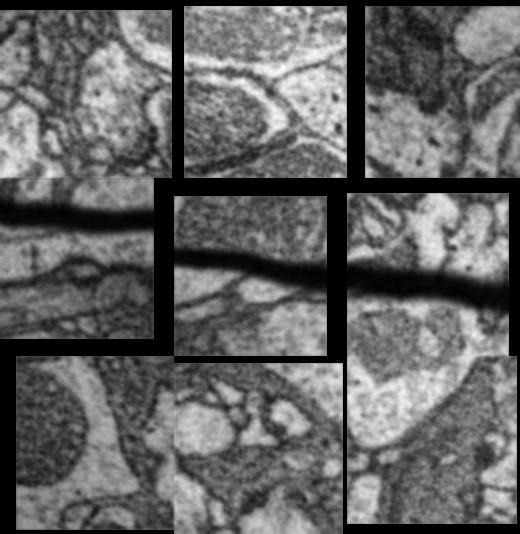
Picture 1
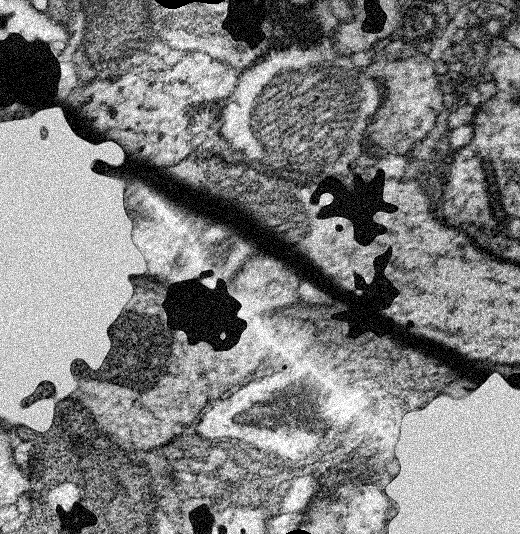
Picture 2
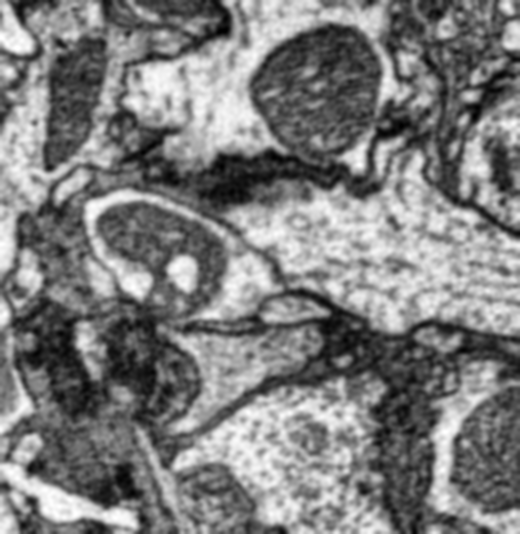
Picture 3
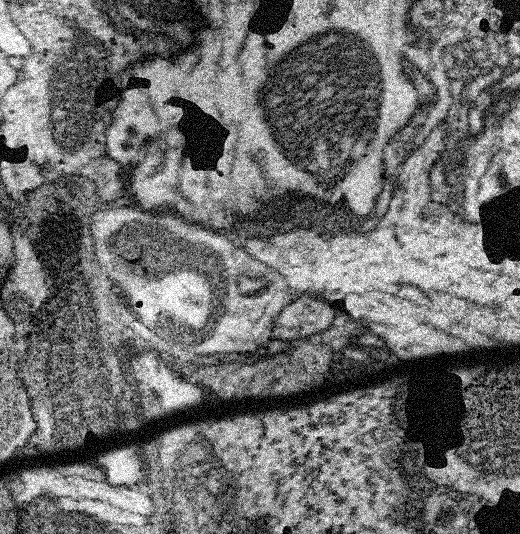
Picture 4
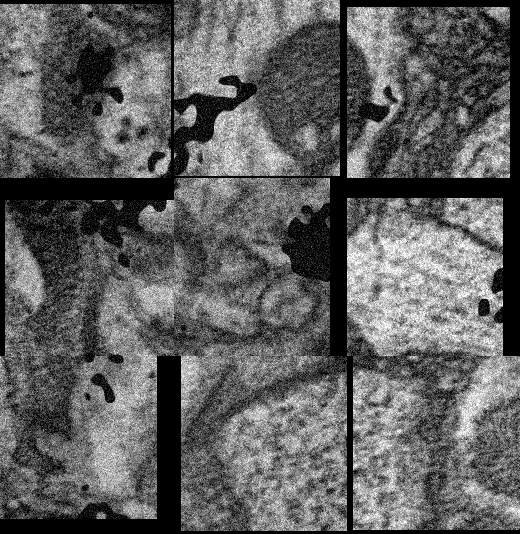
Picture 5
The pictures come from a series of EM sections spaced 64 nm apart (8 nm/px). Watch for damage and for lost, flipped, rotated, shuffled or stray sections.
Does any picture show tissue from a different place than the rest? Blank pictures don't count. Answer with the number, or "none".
none

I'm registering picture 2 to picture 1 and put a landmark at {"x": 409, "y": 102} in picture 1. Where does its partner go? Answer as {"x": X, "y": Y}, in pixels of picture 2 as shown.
{"x": 115, "y": 104}

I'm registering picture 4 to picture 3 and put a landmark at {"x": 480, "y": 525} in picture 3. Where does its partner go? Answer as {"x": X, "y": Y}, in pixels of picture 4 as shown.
{"x": 473, "y": 500}

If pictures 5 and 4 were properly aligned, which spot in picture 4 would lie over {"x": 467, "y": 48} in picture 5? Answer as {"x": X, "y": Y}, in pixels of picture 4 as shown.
{"x": 480, "y": 49}

